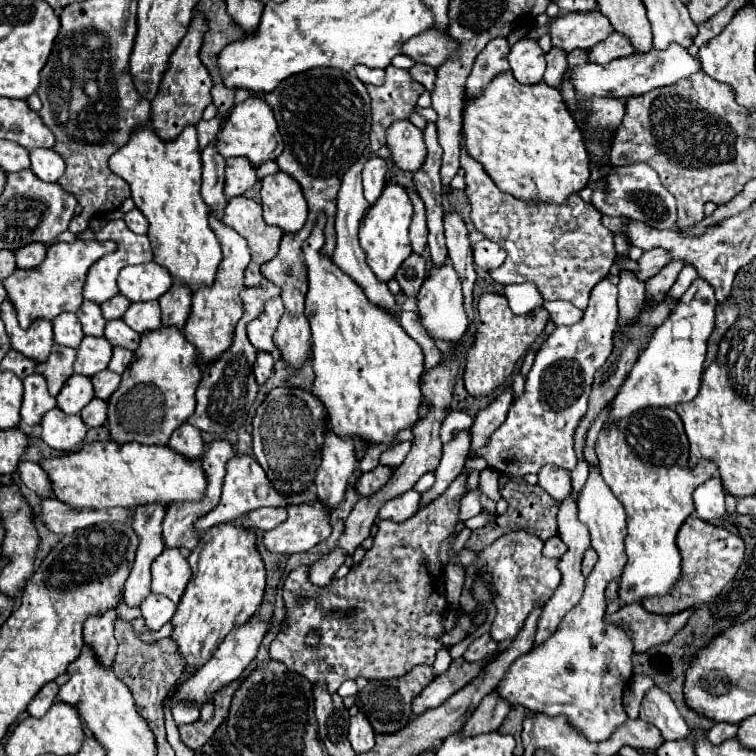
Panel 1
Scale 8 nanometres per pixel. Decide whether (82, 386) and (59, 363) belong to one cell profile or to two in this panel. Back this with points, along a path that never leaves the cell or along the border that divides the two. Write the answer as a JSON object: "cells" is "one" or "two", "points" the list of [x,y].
{"cells":"two","points":[[56,397],[60,393],[60,390],[64,387],[66,380],[68,380],[68,378],[75,373]]}

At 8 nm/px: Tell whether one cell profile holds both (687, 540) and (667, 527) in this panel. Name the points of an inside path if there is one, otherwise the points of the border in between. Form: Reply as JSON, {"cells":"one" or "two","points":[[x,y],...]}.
{"cells":"two","points":[[641,603],[646,598],[664,597],[671,594],[676,584],[680,581],[682,555],[676,544],[676,538],[682,524],[691,515],[694,515]]}

